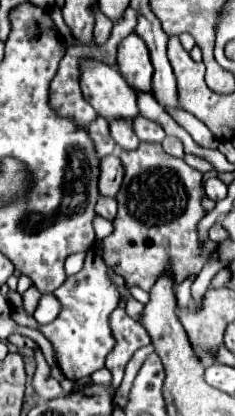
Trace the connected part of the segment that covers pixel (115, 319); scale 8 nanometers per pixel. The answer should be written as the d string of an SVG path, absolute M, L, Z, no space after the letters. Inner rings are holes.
M115 309L109 315L109 327L115 337L115 347L107 355L107 369L113 375L113 387L119 387L127 361L139 347L149 345L149 335L135 319L125 313L125 309Z

